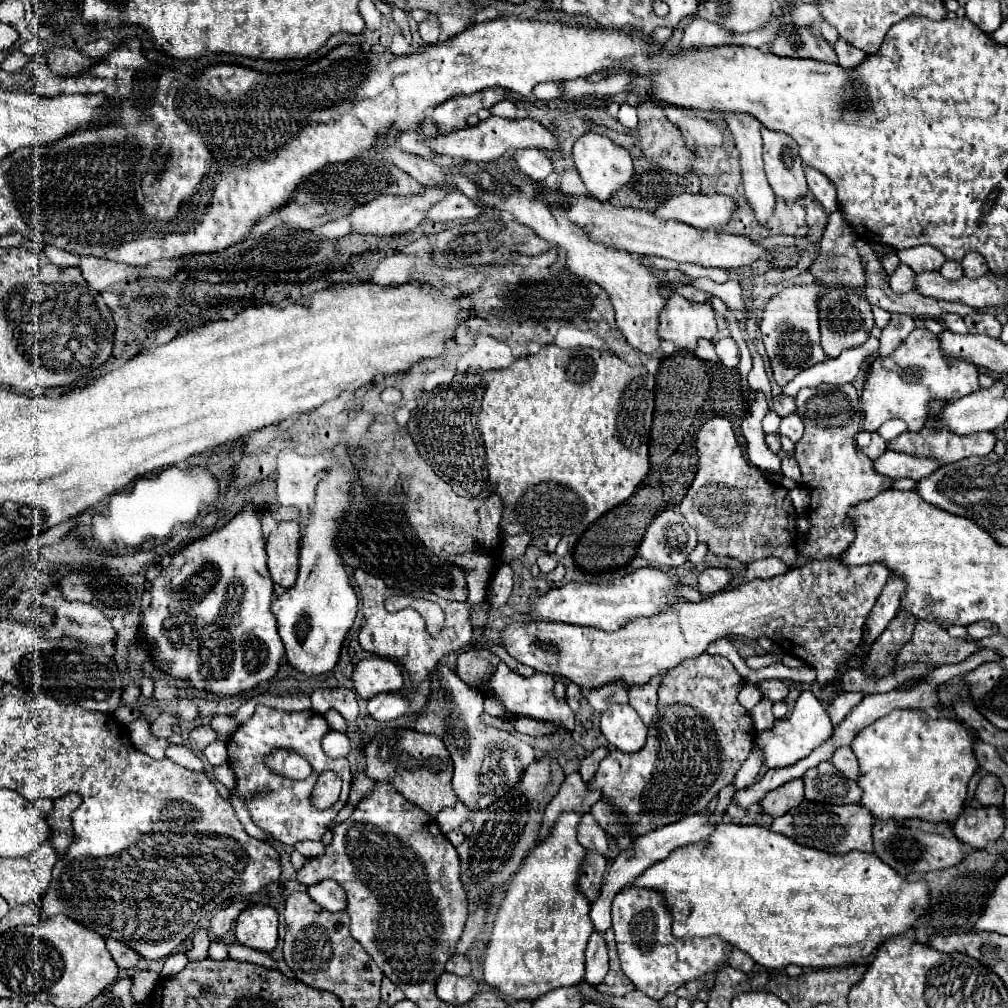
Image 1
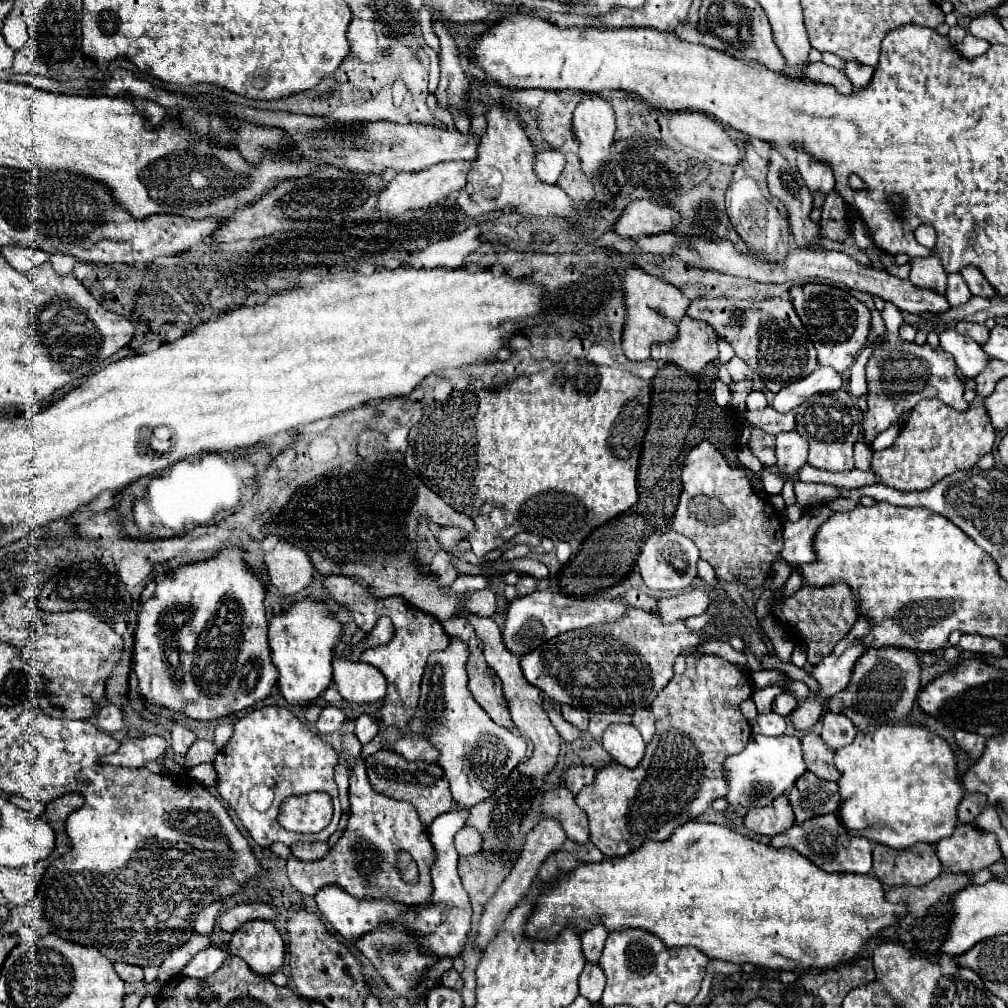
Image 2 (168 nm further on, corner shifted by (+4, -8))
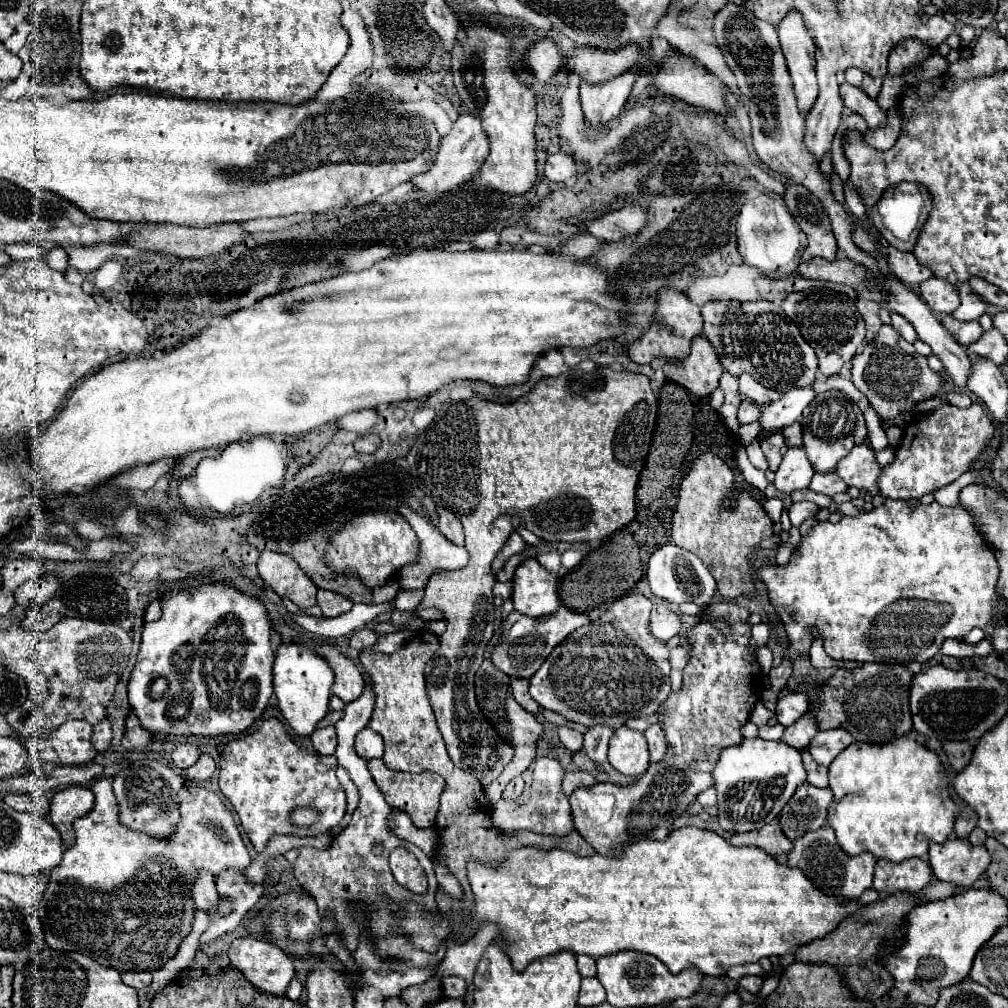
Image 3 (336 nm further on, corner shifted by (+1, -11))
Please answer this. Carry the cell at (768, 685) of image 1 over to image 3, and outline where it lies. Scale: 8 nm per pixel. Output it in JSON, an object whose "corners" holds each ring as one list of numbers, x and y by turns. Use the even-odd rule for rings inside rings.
{"corners":[[789,692,777,700,775,716,779,724,791,726,799,716,803,716,809,710,809,698,805,692]]}

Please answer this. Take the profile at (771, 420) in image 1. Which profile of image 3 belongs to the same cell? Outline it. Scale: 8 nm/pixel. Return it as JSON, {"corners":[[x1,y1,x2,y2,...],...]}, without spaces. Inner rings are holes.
{"corners":[[815,474,811,478,809,490,819,492,819,494,827,494,827,496,835,496,839,492,847,492,849,486,837,478,837,474]]}

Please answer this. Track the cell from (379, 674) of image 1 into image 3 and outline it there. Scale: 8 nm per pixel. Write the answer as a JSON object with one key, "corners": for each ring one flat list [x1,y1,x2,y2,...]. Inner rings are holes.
{"corners":[[327,644,319,646,317,652,329,662,329,666,335,672,335,682,331,686,331,692,335,696,339,696,345,704,357,700,365,690,365,680,363,680,363,674,359,672,359,668,341,652,327,648]]}

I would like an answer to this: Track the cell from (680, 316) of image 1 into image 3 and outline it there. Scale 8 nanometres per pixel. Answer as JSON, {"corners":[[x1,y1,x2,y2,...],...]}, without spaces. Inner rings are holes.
{"corners":[[695,336,691,342,691,352,683,360,655,358,651,368,663,368,667,380,677,382,697,396,709,396,719,386,719,376,723,374,723,366,717,358,713,344,703,336]]}

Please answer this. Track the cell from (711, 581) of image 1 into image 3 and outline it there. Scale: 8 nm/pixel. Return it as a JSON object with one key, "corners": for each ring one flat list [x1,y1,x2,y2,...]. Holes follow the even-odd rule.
{"corners":[[655,604,651,610,651,632,659,640,669,640,681,632,679,612,665,608,665,604]]}

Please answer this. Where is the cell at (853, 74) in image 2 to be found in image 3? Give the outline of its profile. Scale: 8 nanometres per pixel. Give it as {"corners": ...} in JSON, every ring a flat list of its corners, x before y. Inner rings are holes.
{"corners":[[865,76,865,78,863,78,863,90,865,90,871,98,877,98,879,88,881,88,881,78,871,78,871,76]]}

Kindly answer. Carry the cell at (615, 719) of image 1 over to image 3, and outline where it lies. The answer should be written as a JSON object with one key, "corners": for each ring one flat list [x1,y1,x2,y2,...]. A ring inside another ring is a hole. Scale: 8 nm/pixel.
{"corners":[[627,726,617,728,609,740,609,762,625,776,641,776,649,766,645,736]]}

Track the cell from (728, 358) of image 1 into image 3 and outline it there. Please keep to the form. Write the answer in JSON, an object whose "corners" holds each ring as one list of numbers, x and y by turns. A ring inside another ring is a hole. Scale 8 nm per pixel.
{"corners":[[741,374,741,376,739,376,739,392,741,392,745,398,757,402,759,406,769,404,769,402,773,402,775,398,781,398,779,392,765,388,765,386,759,384,757,380,753,380,751,374]]}

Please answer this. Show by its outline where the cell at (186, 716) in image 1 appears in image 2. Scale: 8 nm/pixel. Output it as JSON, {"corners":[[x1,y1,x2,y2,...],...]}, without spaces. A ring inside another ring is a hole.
{"corners":[[174,725,174,729,172,729,172,751,176,755,184,757,194,741,196,741,196,735,192,731,188,731,182,725]]}

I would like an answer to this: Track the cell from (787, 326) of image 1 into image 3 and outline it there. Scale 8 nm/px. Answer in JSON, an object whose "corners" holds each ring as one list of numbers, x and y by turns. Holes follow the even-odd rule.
{"corners":[[707,302,701,308,701,316,705,320,703,334,713,342,723,368,727,368,733,376,743,372,753,374,757,382,777,392,787,392,795,386,815,382,819,364,815,350,807,346,795,322,791,322,791,318,787,318,787,314,773,302]]}

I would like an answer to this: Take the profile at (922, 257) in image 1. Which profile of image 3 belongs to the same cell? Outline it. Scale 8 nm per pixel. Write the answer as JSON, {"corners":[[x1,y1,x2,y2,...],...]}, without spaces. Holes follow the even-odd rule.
{"corners":[[935,276,919,284,919,296,931,308,931,312,937,316,951,314,959,306,957,288,951,282,939,280]]}

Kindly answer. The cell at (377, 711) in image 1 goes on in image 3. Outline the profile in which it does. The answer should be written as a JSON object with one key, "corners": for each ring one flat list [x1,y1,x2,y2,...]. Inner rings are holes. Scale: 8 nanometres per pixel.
{"corners":[[363,728,355,738,355,750,367,760,381,758,383,756,383,738,379,738,379,734,375,734,371,728]]}

